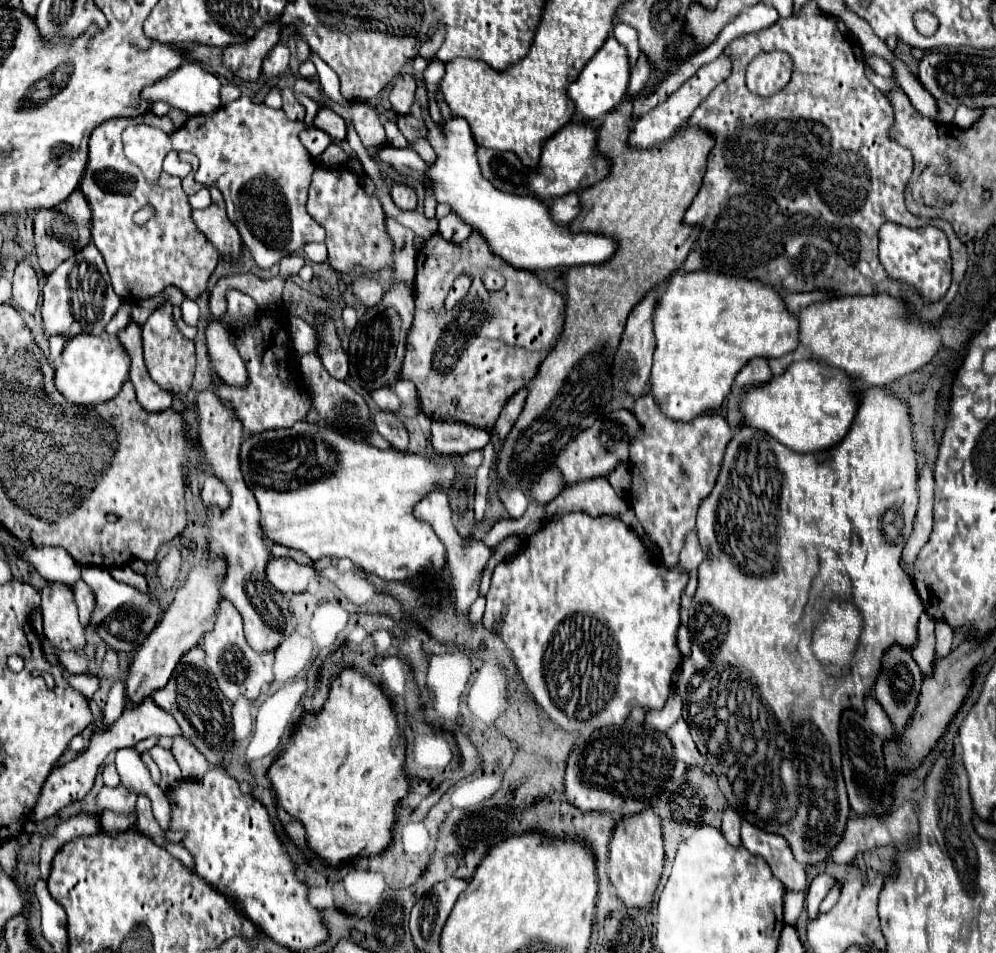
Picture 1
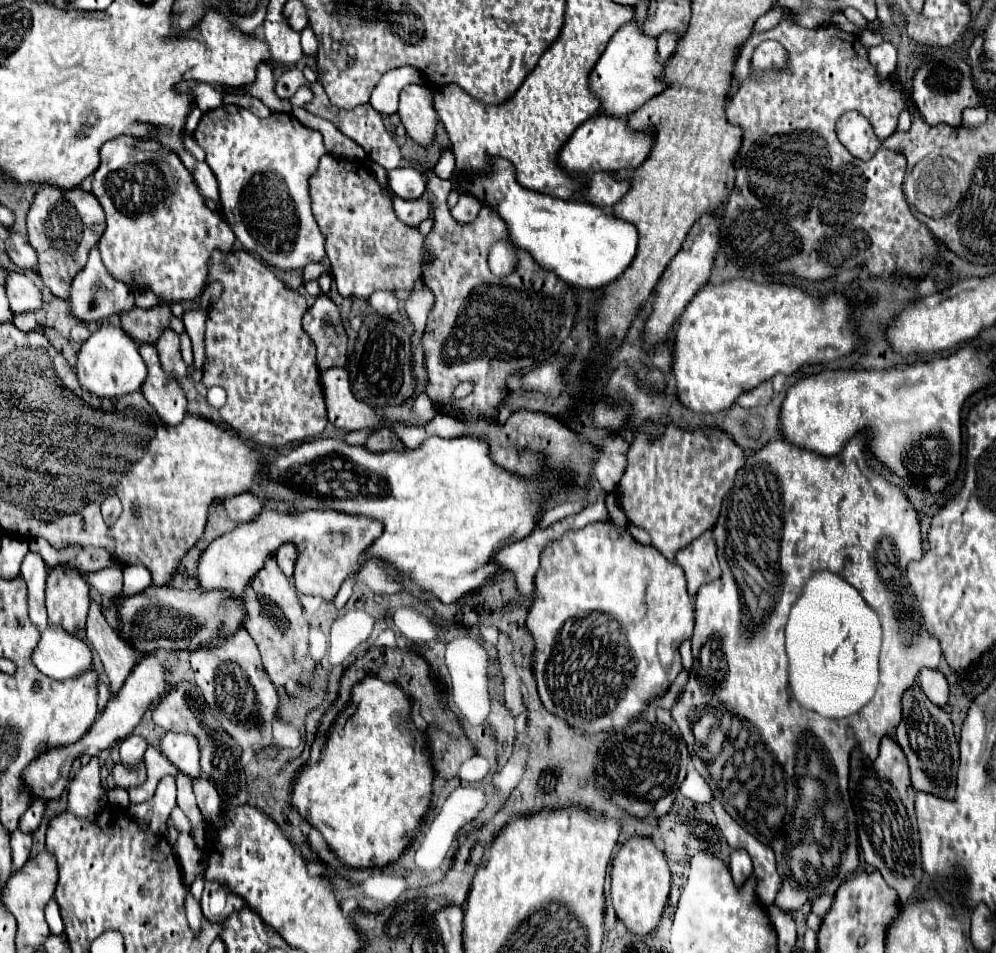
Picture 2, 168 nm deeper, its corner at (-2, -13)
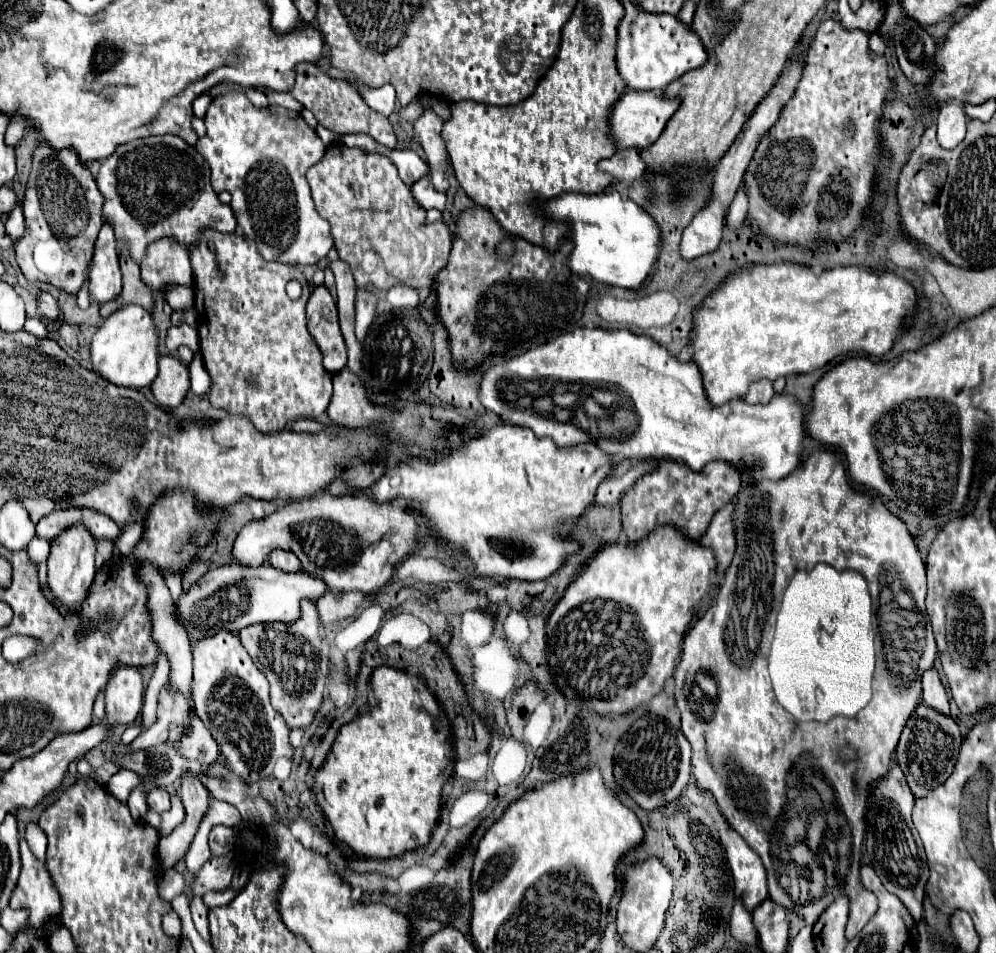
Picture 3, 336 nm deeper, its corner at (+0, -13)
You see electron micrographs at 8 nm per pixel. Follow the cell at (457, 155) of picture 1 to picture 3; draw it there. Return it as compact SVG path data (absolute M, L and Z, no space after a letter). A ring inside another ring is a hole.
M617 190L601 194L561 194L547 202L545 214L547 218L569 222L575 244L569 254L569 266L573 272L589 276L595 282L637 290L659 260L659 224L633 200L623 200Z

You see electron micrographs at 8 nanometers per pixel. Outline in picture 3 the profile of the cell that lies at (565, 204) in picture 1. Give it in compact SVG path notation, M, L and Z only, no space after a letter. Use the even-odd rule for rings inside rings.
M619 148L611 158L601 160L599 166L615 180L621 180L625 184L639 180L647 168L641 158L641 148Z

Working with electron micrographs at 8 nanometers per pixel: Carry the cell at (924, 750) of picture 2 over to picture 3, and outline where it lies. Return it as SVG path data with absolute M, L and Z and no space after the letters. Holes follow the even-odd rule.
M925 704L917 706L897 746L897 764L901 764L901 770L915 798L921 798L927 794L929 782L937 786L941 784L941 778L949 778L961 750L961 742L963 742L963 736L959 732L959 726L953 722L953 718L937 714L935 710L929 710ZM927 778L933 778L933 780L927 780Z

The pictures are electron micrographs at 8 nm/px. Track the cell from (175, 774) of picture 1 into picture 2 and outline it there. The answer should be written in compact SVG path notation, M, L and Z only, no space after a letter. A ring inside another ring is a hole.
M165 776L159 780L155 796L151 800L147 800L145 804L131 804L127 810L141 828L163 834L167 830L167 820L175 806L177 806L175 778Z

